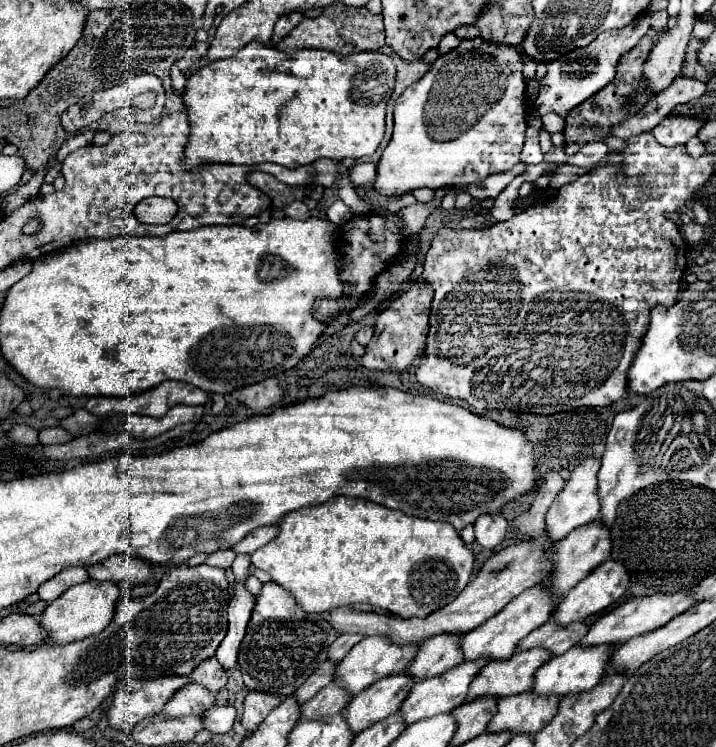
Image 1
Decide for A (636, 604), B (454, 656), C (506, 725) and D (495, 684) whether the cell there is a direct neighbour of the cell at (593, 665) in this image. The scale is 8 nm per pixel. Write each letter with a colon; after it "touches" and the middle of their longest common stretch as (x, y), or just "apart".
A: touches (594, 646)
B: apart
C: touches (543, 697)
D: touches (535, 671)

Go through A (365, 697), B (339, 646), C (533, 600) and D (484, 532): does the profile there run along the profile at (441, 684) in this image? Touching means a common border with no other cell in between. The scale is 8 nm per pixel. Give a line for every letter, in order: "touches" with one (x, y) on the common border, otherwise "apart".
A: touches (404, 698)
B: apart
C: touches (476, 660)
D: apart

